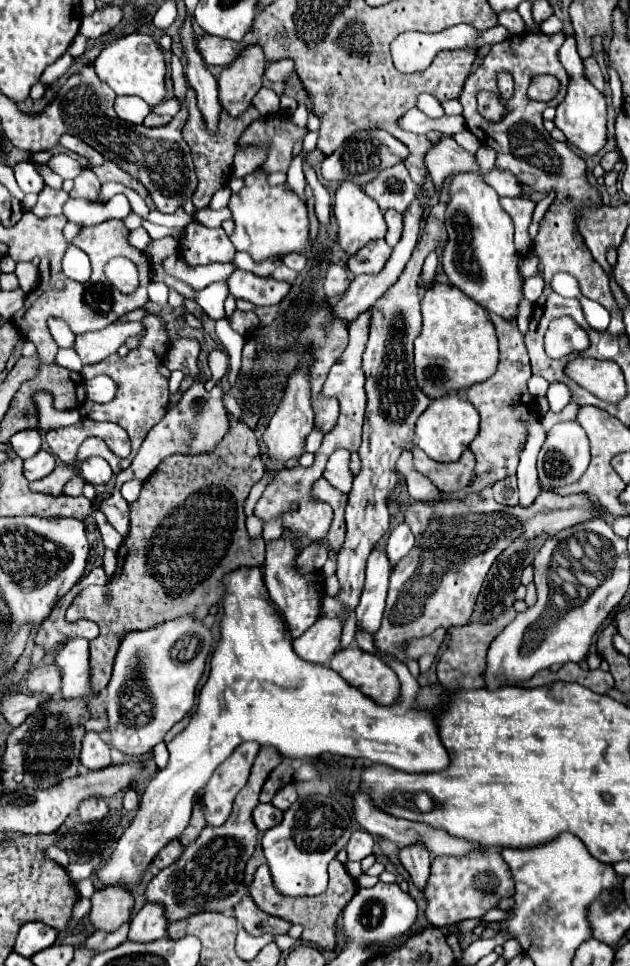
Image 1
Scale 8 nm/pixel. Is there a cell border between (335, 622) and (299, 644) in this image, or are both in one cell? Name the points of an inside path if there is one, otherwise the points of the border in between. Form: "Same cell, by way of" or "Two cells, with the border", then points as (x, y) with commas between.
Same cell, by way of (311, 644)

